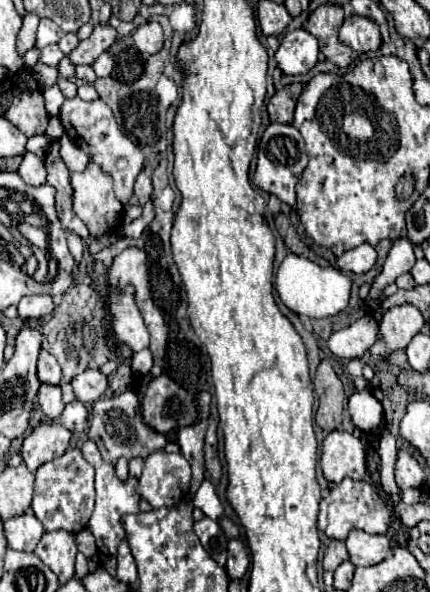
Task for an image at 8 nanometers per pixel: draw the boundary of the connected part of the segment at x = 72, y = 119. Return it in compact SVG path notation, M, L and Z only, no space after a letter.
M73 97L73 99L65 99L59 119L65 127L65 133L69 139L73 139L73 143L77 143L79 147L85 147L87 155L91 161L95 161L97 165L101 165L115 181L115 195L121 199L121 203L125 205L127 199L133 195L133 183L137 179L137 175L143 169L143 153L121 133L121 129L117 127L117 121L113 117L111 107L103 101L103 99L95 99L95 101L83 101L81 97Z

